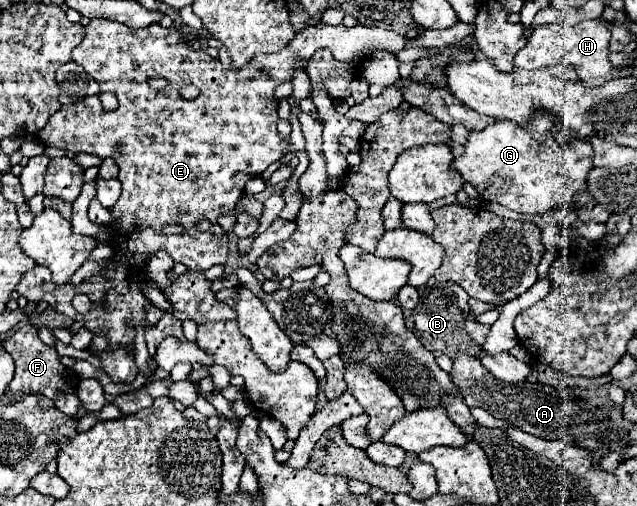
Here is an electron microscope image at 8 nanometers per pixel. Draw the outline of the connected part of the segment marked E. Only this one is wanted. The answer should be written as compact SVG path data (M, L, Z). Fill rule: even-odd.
M91 18L85 30L83 42L73 50L73 60L99 82L101 92L113 92L117 96L119 108L115 112L105 112L99 94L73 106L61 106L39 132L39 140L51 148L97 154L99 158L113 158L117 162L117 178L123 184L123 192L115 206L109 208L111 224L107 226L107 242L115 250L107 260L109 268L101 268L97 274L85 278L73 292L59 286L53 290L51 274L47 274L47 270L37 272L37 266L19 280L17 292L35 304L49 304L59 314L65 314L63 310L73 310L71 298L75 292L87 294L93 308L83 316L85 328L95 336L107 336L109 350L127 346L133 354L135 324L143 324L145 336L151 336L151 332L161 336L183 336L181 320L173 314L163 314L155 326L147 322L149 300L143 296L141 286L147 280L145 264L151 256L165 250L175 262L183 262L188 270L197 272L225 264L227 234L221 228L197 232L195 220L197 216L209 216L215 224L217 216L237 206L245 192L245 184L281 158L289 142L281 140L277 134L279 116L273 90L279 82L293 78L297 58L299 64L306 67L317 50L329 48L335 62L357 64L363 50L369 48L391 50L393 54L405 48L443 48L471 34L473 24L457 22L447 30L425 30L413 40L391 30L361 24L353 28L343 24L317 24L297 33L281 52L257 54L247 66L227 70L205 50L193 50L177 28L163 28L159 24L129 28L119 22ZM155 76L167 80L165 90L157 92L149 86ZM187 84L199 88L197 98L181 98L179 88ZM165 224L179 224L185 232L161 234L159 230ZM215 248L223 250L223 262L215 258ZM127 320L131 320L131 324L127 324Z

